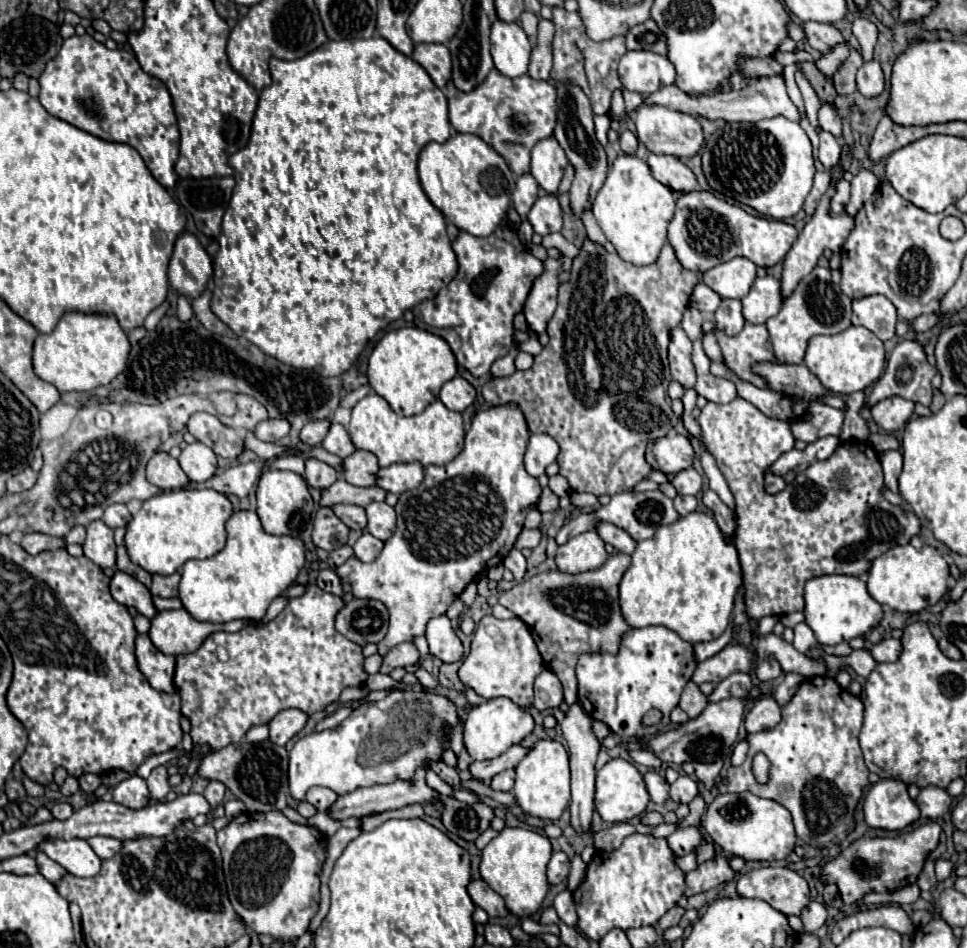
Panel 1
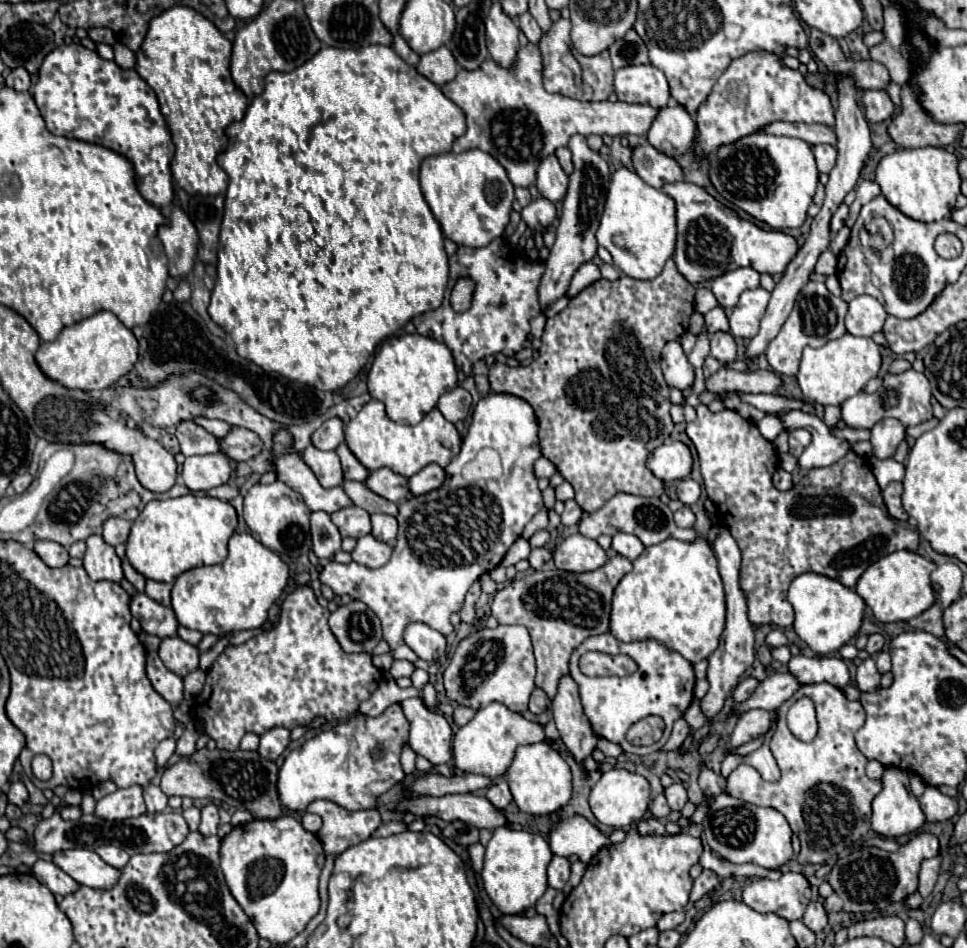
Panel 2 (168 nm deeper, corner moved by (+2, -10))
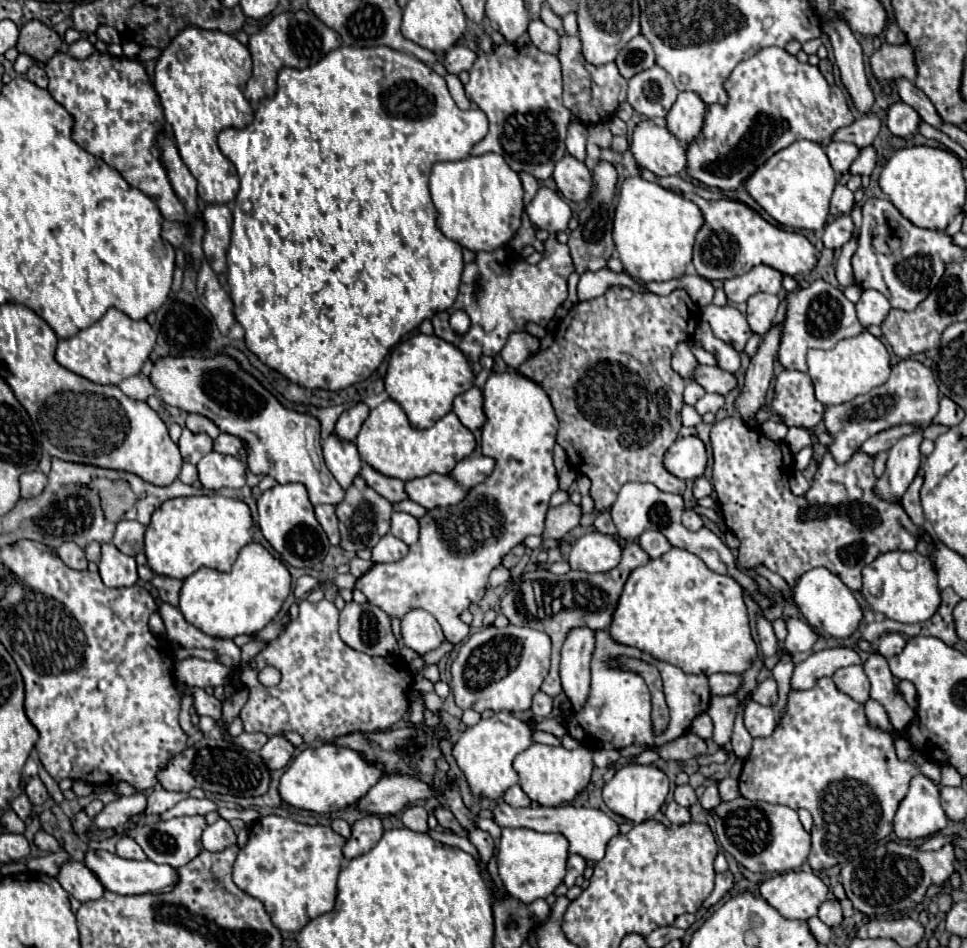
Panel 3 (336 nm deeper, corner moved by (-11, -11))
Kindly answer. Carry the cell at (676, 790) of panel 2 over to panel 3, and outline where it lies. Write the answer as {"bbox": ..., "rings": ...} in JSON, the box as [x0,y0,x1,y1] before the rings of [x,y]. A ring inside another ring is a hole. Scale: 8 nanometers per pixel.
{"bbox":[675,785,697,807],"rings":[[[681,785],[681,787],[675,787],[675,801],[683,807],[691,807],[697,797],[695,797],[695,791],[691,785]]]}

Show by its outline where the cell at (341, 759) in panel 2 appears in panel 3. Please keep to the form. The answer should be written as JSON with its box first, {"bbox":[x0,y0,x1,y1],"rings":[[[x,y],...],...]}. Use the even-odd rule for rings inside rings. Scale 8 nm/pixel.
{"bbox":[279,743,389,813],"rings":[[[323,743],[319,747],[303,749],[293,759],[281,777],[279,793],[281,799],[291,807],[315,813],[337,813],[349,805],[355,805],[355,801],[365,797],[367,791],[383,777],[389,777],[389,773],[383,773],[379,765],[367,765],[367,761],[363,761],[363,757],[359,757],[359,753],[353,749],[335,743]]]}

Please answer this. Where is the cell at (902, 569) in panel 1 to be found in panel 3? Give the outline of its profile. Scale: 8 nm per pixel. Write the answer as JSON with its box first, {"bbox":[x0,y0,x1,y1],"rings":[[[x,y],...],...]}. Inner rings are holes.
{"bbox":[863,551,939,623],"rings":[[[891,551],[891,553],[883,553],[879,555],[871,565],[867,565],[863,569],[863,597],[867,599],[867,603],[883,613],[885,617],[893,619],[893,621],[901,621],[901,623],[919,623],[919,621],[927,621],[931,619],[931,613],[935,613],[935,609],[939,609],[939,589],[937,589],[937,573],[931,565],[929,557],[923,555],[915,555],[917,557],[917,567],[913,571],[905,571],[899,565],[899,551]]]}

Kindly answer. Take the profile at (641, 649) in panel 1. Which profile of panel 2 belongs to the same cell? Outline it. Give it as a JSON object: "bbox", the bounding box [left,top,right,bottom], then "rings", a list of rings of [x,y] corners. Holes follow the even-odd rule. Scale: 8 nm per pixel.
{"bbox":[570,634,694,754],"rings":[[[612,634],[590,636],[572,652],[572,656],[570,656],[570,676],[580,686],[580,698],[582,698],[584,714],[590,720],[594,734],[598,738],[606,738],[610,742],[620,744],[622,750],[628,752],[628,754],[650,754],[650,752],[656,752],[658,748],[662,748],[662,744],[670,736],[672,724],[678,718],[682,718],[682,714],[686,712],[686,708],[694,700],[694,670],[692,670],[692,664],[686,662],[682,656],[678,656],[678,652],[668,650],[666,646],[658,644],[656,640],[642,640],[642,642],[624,644],[624,642],[616,640]],[[588,650],[598,650],[598,652],[608,652],[608,654],[628,654],[630,658],[636,660],[638,672],[634,672],[632,676],[626,676],[626,678],[590,678],[590,676],[584,676],[578,668],[578,658]],[[650,714],[660,716],[664,720],[664,724],[666,724],[664,736],[648,748],[630,746],[628,740],[626,740],[628,728],[634,722],[638,722],[638,720],[642,720],[644,716],[650,716]]]}

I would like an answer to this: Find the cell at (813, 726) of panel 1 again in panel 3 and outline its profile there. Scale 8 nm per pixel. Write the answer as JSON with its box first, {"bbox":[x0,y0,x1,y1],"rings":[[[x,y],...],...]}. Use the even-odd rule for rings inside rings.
{"bbox":[739,677,917,871],"rings":[[[823,677],[809,691],[791,691],[787,713],[773,735],[753,741],[753,749],[739,777],[739,791],[747,799],[779,803],[795,811],[807,809],[813,817],[813,847],[807,861],[813,871],[821,871],[851,861],[863,849],[885,839],[893,831],[893,815],[907,795],[911,777],[917,773],[913,763],[897,759],[891,735],[883,733],[883,729],[875,729],[867,721],[863,705],[841,693],[831,677]]]}

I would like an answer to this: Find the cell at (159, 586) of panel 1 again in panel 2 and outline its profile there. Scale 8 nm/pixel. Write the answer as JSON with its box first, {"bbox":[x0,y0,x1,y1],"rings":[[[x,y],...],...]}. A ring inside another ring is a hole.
{"bbox":[146,580,172,606],"rings":[[[146,580],[146,594],[162,606],[170,606],[170,590],[172,590],[172,584],[168,582]]]}

